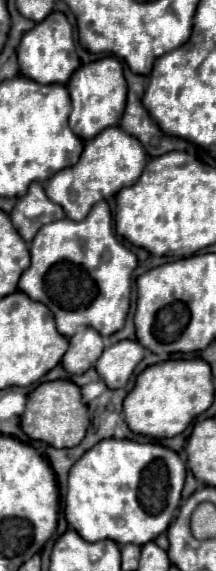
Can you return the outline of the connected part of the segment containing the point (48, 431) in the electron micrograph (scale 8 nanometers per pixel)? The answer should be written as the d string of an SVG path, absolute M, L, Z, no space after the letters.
M70 380L42 382L36 390L28 394L26 412L22 414L22 430L32 440L42 440L54 448L72 448L78 446L90 424L88 408L82 402L80 388Z

